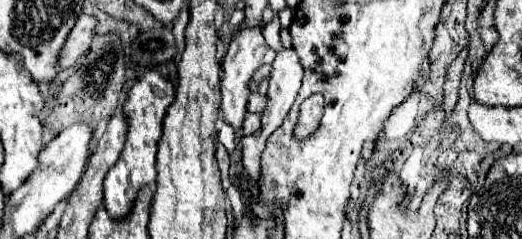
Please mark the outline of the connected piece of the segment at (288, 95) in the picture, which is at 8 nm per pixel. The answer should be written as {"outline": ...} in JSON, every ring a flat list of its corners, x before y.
{"outline":[[283,49,277,53,273,61,273,71,269,79,269,103,263,113,261,127,245,135,241,139,241,147,257,147,265,149,267,137,283,123,285,115,289,113,297,93,301,87,301,63,297,59,297,53,293,49]]}

